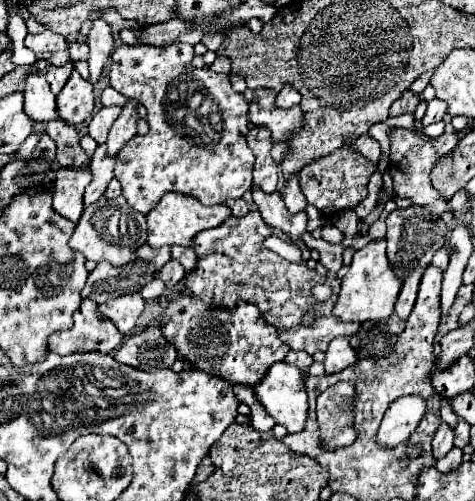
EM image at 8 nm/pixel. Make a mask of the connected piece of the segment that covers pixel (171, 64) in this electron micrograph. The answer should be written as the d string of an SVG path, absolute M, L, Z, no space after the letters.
M177 43L169 47L149 47L149 45L119 45L113 53L109 81L125 97L139 99L147 107L147 121L151 131L141 137L131 139L117 155L115 177L121 181L123 197L127 203L147 215L155 203L169 191L185 193L199 199L203 205L219 205L227 199L239 199L251 189L251 171L255 163L253 151L245 143L247 135L247 101L241 93L235 93L229 75L213 73L211 69L185 69L191 67L193 47L187 43Z

